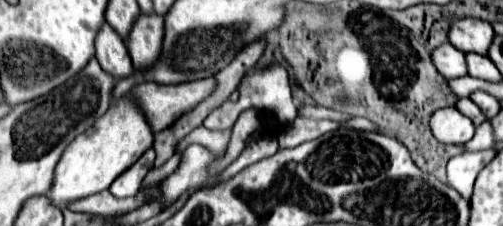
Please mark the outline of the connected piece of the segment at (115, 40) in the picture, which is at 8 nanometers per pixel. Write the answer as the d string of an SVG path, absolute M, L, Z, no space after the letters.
M108 23L100 27L94 45L96 45L96 59L106 73L112 73L118 79L134 73L132 59L128 55L124 39Z

